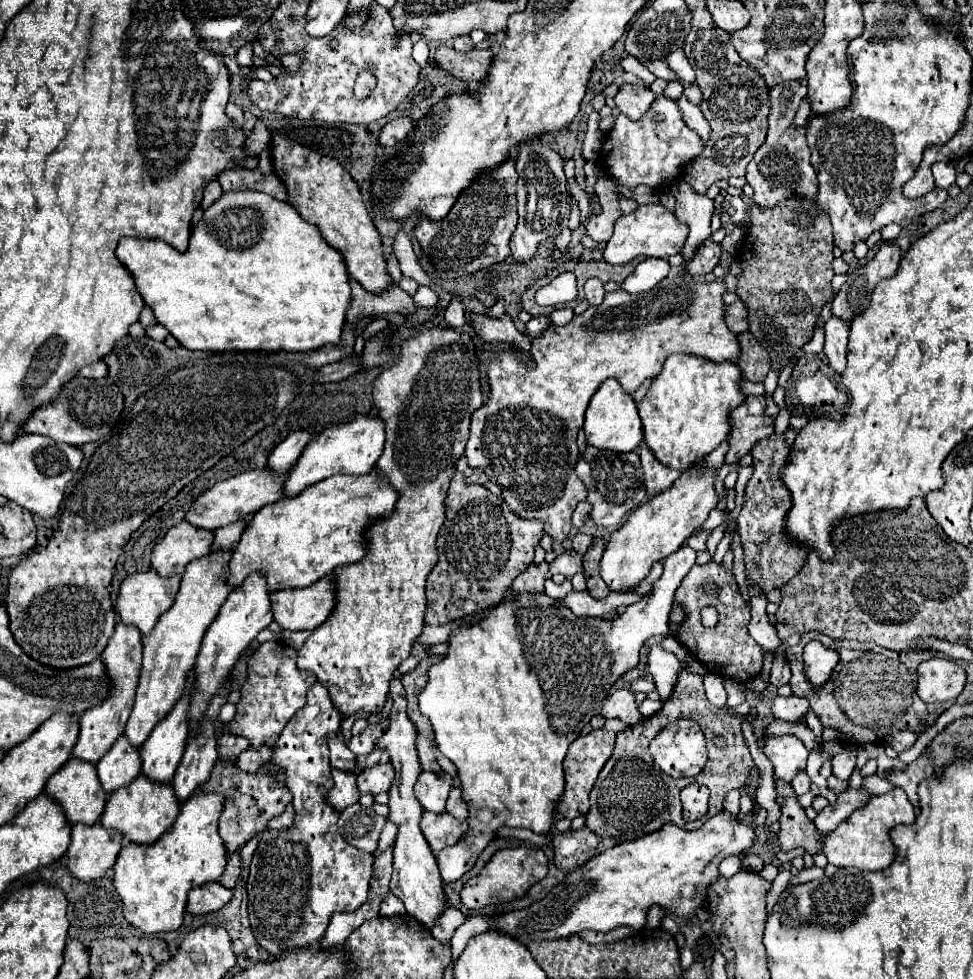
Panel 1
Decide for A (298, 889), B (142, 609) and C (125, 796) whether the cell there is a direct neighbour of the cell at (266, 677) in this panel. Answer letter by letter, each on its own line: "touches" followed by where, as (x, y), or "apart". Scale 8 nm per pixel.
A: touches (293, 716)
B: apart
C: apart

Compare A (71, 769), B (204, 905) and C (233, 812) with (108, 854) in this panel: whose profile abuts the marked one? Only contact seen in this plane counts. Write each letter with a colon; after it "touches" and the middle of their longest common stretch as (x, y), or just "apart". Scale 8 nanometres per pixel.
A: touches (84, 824)
B: apart
C: apart

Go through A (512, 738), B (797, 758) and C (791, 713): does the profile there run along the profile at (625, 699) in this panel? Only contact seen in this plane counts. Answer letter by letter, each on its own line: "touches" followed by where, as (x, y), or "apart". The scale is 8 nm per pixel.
A: touches (603, 702)
B: apart
C: apart

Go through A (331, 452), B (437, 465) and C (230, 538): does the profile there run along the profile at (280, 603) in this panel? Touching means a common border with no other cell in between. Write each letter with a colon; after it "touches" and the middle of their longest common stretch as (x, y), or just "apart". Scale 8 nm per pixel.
A: apart
B: touches (332, 605)
C: apart

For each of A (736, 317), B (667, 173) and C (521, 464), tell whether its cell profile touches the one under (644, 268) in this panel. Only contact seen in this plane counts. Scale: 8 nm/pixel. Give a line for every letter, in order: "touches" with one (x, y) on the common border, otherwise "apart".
A: apart
B: apart
C: touches (647, 290)

